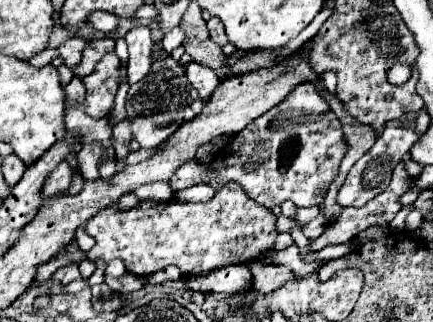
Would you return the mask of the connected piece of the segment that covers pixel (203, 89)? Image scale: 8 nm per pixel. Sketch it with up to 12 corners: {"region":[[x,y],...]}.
{"region":[[198,62],[184,66],[188,82],[208,100],[220,84],[210,68]]}

